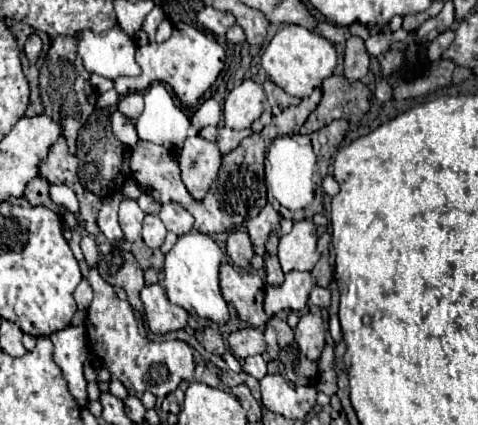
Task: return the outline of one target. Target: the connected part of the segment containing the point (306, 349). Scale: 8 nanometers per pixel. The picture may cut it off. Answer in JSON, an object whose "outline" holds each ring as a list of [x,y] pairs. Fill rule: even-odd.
{"outline":[[[305,312],[295,326],[295,342],[309,360],[319,360],[325,346],[323,318],[317,312]]]}

